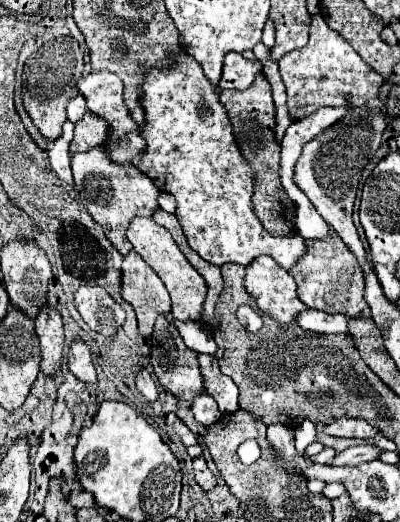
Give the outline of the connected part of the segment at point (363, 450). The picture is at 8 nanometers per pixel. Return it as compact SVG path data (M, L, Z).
M360 444L354 448L348 448L344 452L340 452L332 464L336 466L356 466L362 462L370 462L370 460L378 460L382 454L382 450L374 444Z

